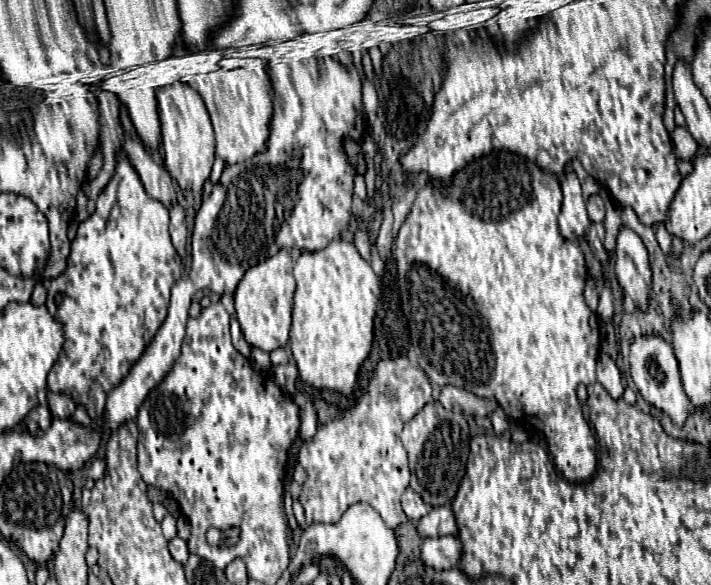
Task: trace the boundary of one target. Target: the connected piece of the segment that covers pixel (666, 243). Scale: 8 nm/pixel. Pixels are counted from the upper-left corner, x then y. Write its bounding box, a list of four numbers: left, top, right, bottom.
[656,226,672,254]

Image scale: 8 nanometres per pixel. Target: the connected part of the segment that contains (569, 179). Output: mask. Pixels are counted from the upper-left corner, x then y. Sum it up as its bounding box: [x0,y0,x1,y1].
[558,168,590,240]

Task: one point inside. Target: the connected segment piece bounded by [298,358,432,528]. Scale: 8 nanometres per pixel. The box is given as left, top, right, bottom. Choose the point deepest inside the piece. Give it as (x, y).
(356, 457)

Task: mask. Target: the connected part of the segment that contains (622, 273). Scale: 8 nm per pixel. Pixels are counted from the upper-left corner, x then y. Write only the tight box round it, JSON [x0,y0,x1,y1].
[614,226,652,308]

